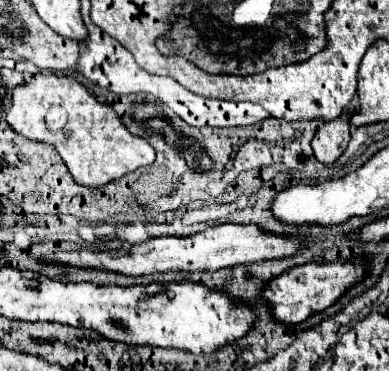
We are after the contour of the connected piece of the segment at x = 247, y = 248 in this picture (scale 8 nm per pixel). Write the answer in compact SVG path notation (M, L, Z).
M224 224L224 226L212 226L204 228L198 234L176 238L176 236L160 236L150 238L142 244L134 244L130 248L118 248L108 252L94 252L94 250L80 250L80 252L56 252L48 254L42 260L46 264L68 264L78 268L92 268L92 270L106 270L106 272L118 272L124 276L142 276L142 274L156 274L156 272L200 272L200 270L220 270L228 266L238 264L252 264L260 260L272 260L272 258L284 258L286 254L294 254L294 250L300 250L298 240L290 240L276 234L266 234L258 230L258 226L248 224Z

